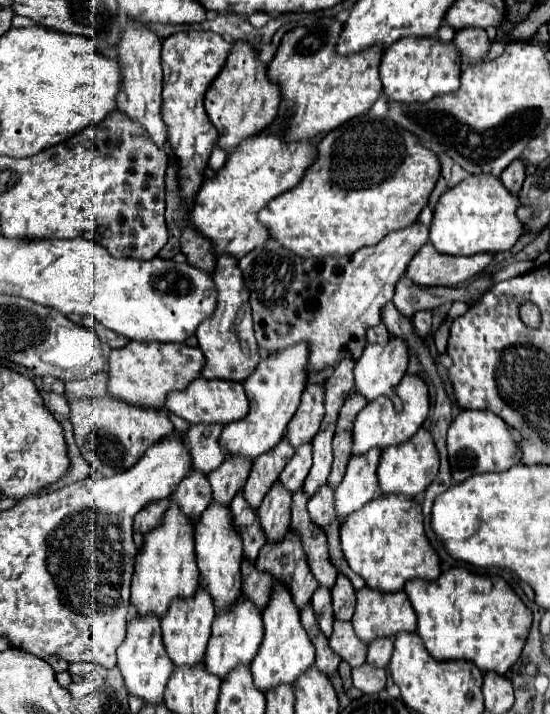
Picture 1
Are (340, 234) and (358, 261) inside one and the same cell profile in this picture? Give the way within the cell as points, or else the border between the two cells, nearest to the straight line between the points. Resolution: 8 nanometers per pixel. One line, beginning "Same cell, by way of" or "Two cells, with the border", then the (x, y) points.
Two cells, with the border (289, 251), (303, 258), (343, 257), (344, 255), (351, 255), (361, 248), (374, 246), (381, 242), (387, 234), (402, 229)

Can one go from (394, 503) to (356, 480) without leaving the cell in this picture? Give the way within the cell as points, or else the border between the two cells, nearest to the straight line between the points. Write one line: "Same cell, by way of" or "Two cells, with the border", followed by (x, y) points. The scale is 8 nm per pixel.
Two cells, with the border (342, 521), (349, 514), (363, 508), (367, 502), (371, 502), (371, 500), (382, 495)

